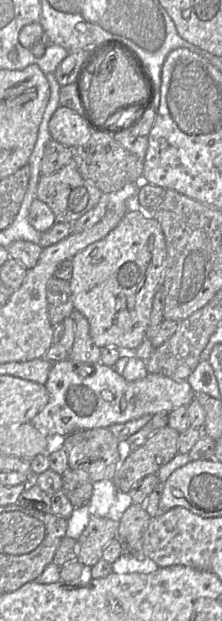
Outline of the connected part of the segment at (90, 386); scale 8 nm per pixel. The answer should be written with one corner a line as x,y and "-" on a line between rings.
69,359
53,363
44,385
49,392
49,401
30,422
52,438
64,438
78,430
108,428
160,411
170,412
180,406
187,406
195,397
187,380
173,380
148,373
144,378
127,381
112,367
101,362
93,363
86,371
80,371

